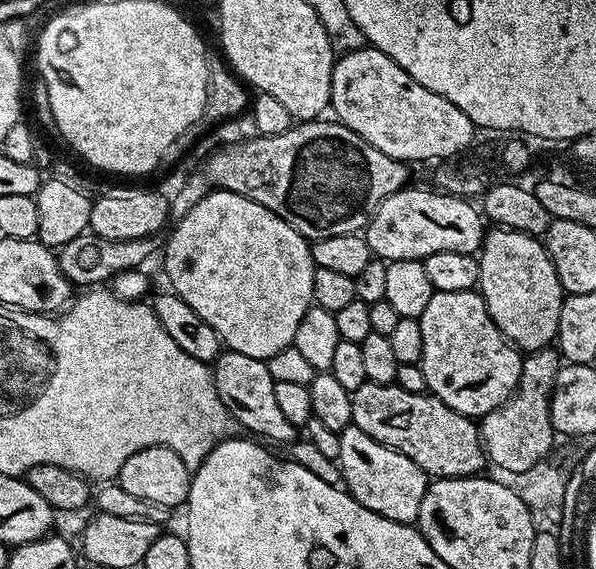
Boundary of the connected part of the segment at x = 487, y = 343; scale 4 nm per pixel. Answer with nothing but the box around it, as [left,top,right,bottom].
[418,289,523,420]

